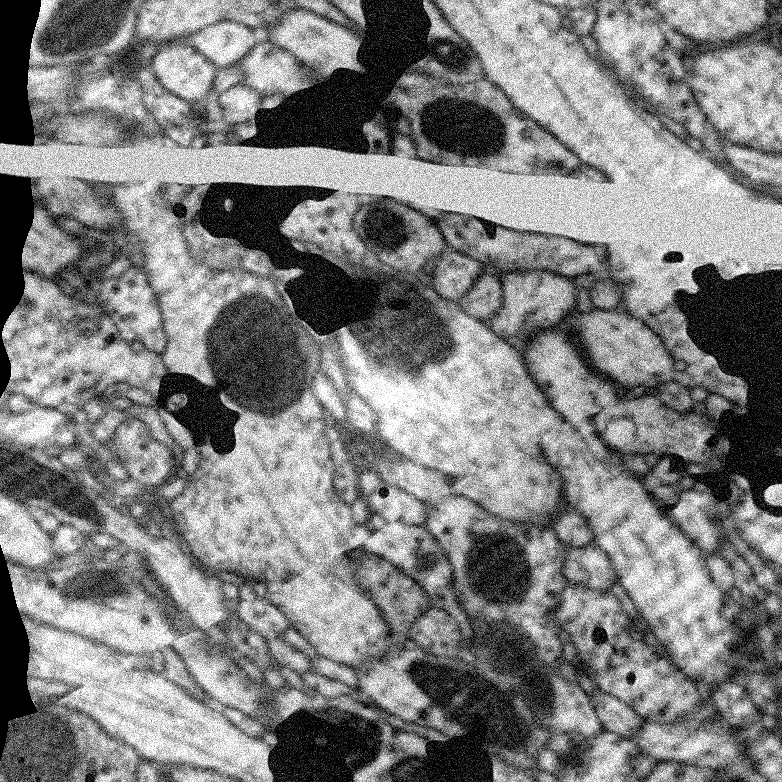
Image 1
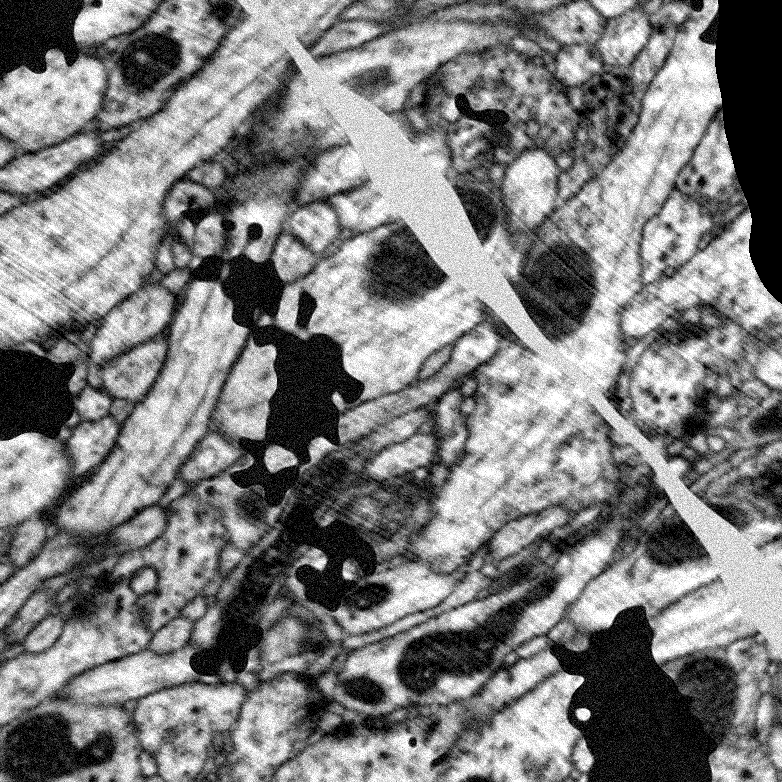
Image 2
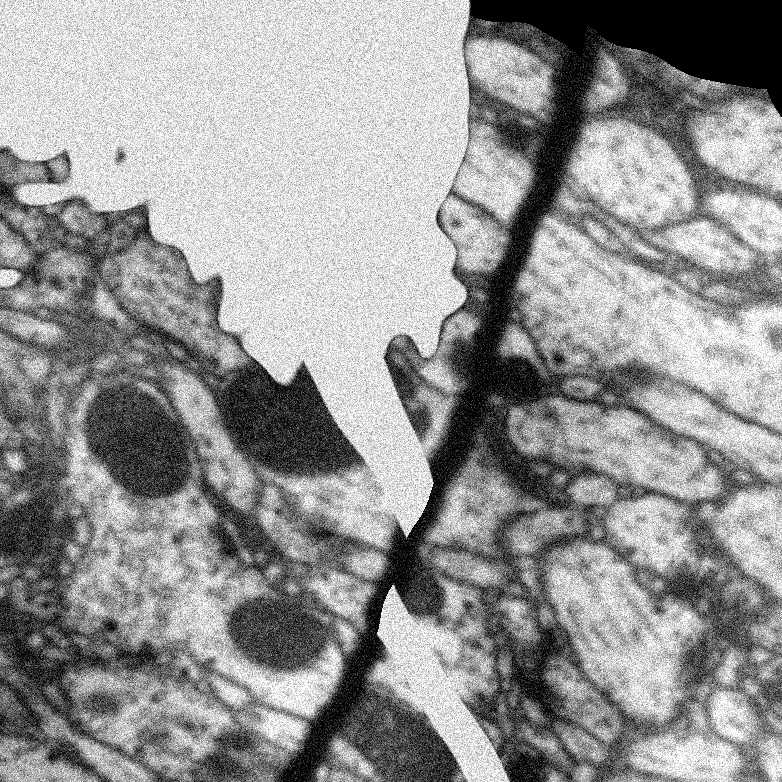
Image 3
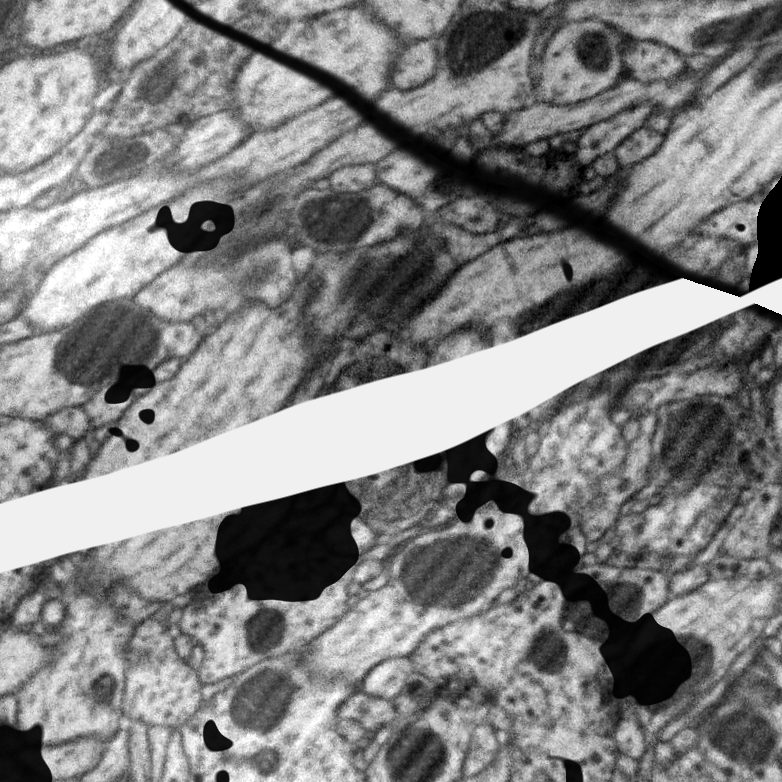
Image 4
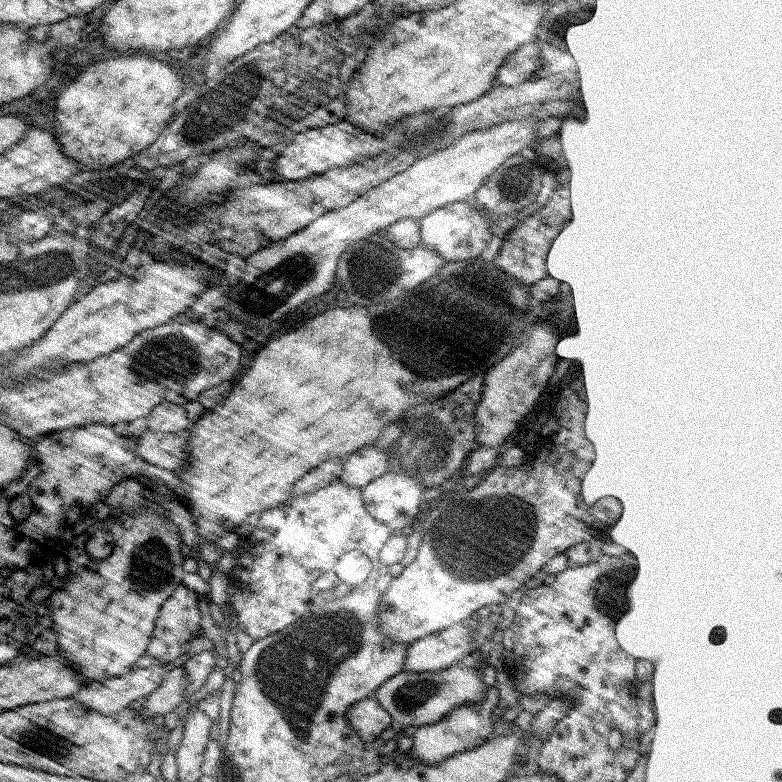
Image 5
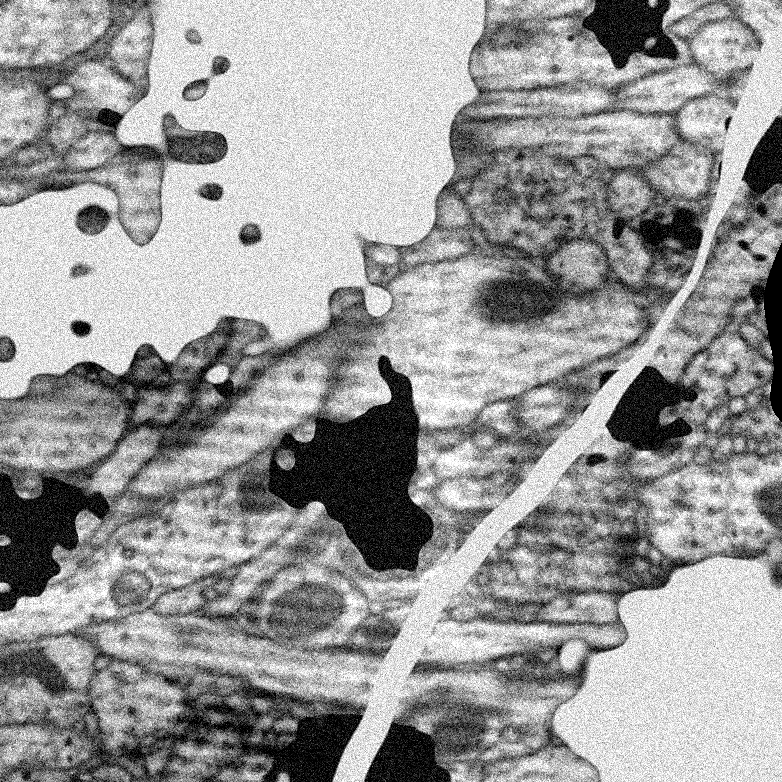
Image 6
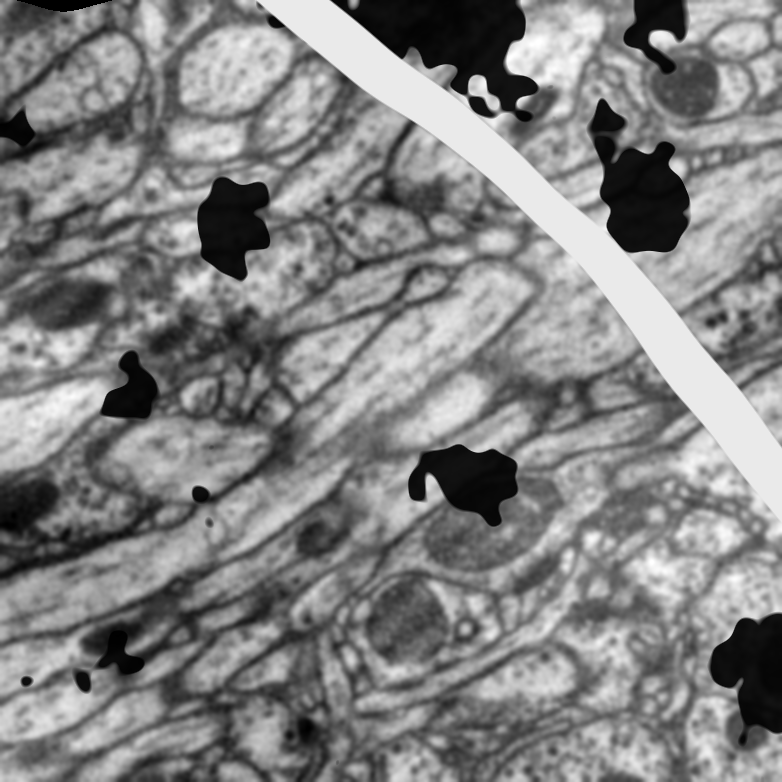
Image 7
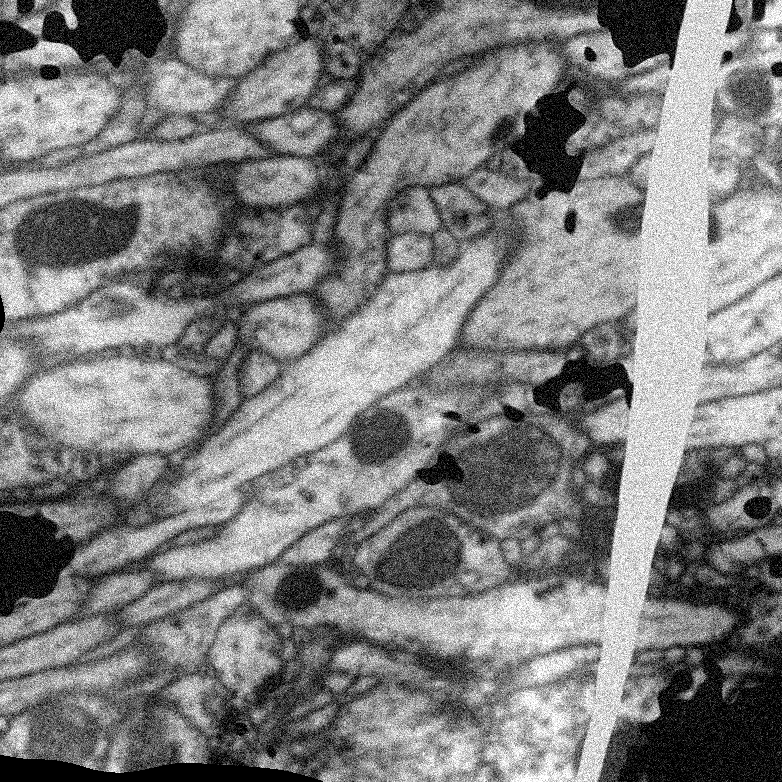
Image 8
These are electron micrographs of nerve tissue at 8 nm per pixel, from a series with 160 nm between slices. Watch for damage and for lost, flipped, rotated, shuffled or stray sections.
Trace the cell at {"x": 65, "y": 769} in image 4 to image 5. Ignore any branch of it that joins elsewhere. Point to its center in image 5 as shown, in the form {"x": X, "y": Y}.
{"x": 112, "y": 696}

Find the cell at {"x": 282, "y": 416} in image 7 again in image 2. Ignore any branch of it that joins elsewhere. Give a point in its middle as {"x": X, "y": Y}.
{"x": 90, "y": 443}

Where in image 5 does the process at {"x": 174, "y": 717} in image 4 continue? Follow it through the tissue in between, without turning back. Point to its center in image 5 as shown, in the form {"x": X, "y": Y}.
{"x": 181, "y": 621}

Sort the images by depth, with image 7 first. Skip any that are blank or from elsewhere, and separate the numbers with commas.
7, 8, 6, 2, 1, 3, 5, 4

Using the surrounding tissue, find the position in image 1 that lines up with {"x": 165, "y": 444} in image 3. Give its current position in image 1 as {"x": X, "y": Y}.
{"x": 285, "y": 358}

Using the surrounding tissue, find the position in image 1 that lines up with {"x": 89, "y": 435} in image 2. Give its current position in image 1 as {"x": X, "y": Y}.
{"x": 667, "y": 484}

